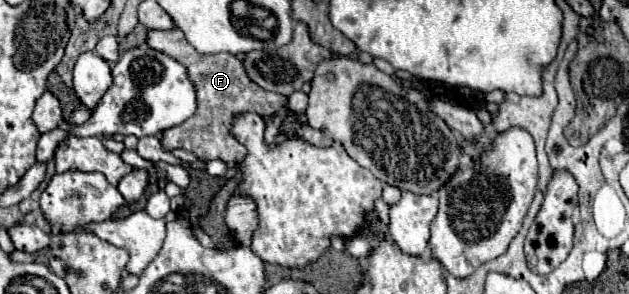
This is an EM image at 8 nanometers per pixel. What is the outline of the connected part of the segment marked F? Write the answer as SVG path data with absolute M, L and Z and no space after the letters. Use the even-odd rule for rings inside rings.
M178 28L172 30L150 30L146 44L152 50L164 52L170 58L182 62L186 66L186 74L192 80L196 88L196 102L198 108L194 116L190 116L186 122L164 130L162 146L164 150L184 148L200 156L202 160L224 160L224 162L236 162L240 164L246 156L246 148L232 138L230 134L230 122L234 114L238 112L256 112L260 116L270 116L278 112L284 106L286 96L262 90L258 84L254 84L246 72L242 62L234 54L198 54L184 38L184 34Z

